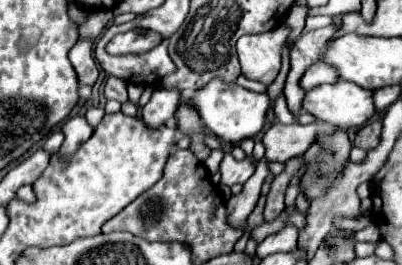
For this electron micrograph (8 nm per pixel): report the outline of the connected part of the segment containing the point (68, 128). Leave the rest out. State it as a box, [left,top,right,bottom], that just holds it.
[59,115,93,155]

